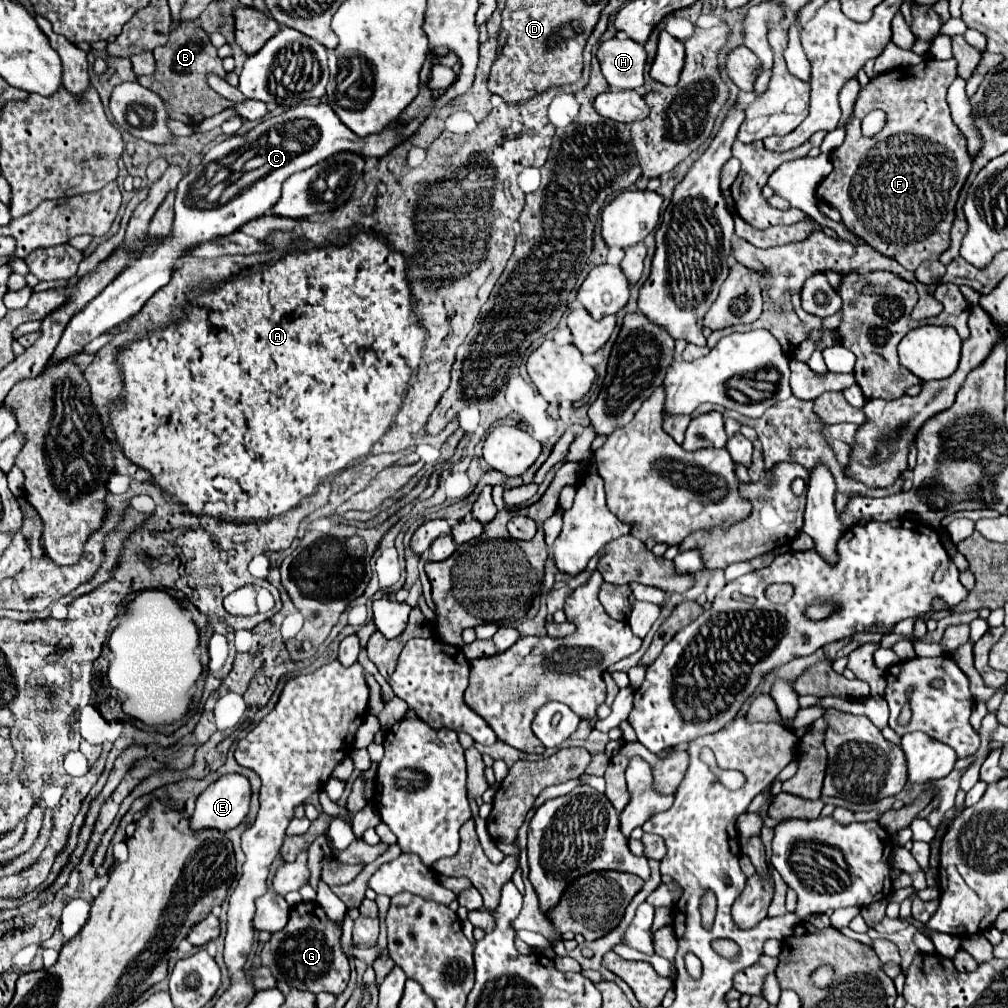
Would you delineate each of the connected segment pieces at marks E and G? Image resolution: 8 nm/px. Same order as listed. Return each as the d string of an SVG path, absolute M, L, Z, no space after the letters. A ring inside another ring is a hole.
M224 775L212 783L198 799L190 817L192 831L230 831L248 815L250 781L242 775Z
M300 903L292 909L290 919L286 923L286 927L278 933L272 933L272 939L264 945L262 949L262 965L272 969L272 973L276 975L278 981L286 981L292 983L294 987L312 991L312 993L332 993L332 995L340 995L350 979L350 965L348 965L348 957L340 947L340 929L326 917L326 913L322 911L322 907L318 903Z

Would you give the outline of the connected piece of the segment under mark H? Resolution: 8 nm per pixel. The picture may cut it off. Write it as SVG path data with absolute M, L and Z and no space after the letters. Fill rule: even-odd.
M610 39L604 41L598 51L602 73L612 89L638 89L644 83L646 51L632 39Z

